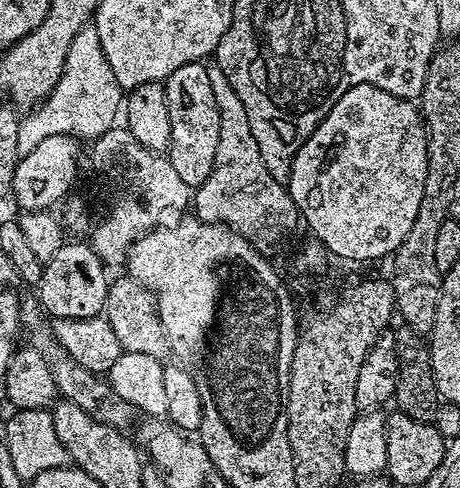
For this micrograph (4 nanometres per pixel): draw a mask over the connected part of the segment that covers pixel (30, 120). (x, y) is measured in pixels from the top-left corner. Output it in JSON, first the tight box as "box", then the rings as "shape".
{"box":[16,26,124,157],"shape":[[[87,26],[72,38],[60,82],[50,92],[50,97],[35,109],[27,111],[19,119],[16,150],[19,157],[29,154],[45,136],[72,136],[82,142],[93,142],[101,132],[115,127],[124,108],[124,89],[116,82],[108,58],[104,58],[104,46],[100,46],[100,34],[93,26]]]}

